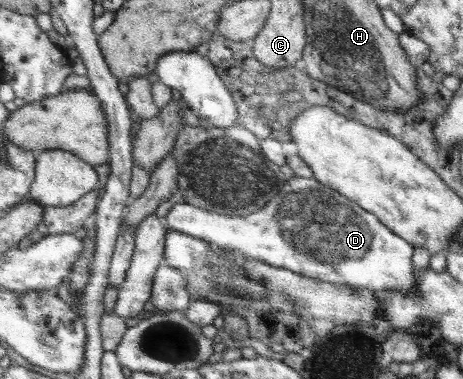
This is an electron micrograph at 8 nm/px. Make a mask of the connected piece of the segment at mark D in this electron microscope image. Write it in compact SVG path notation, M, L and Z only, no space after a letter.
M295 175L288 178L280 190L261 210L247 216L227 216L184 201L171 206L165 219L172 230L199 237L214 247L230 249L247 259L263 261L308 276L315 282L345 285L359 290L369 289L373 292L391 290L410 294L411 289L415 289L415 244L387 228L374 213L367 212L362 205L315 178Z

